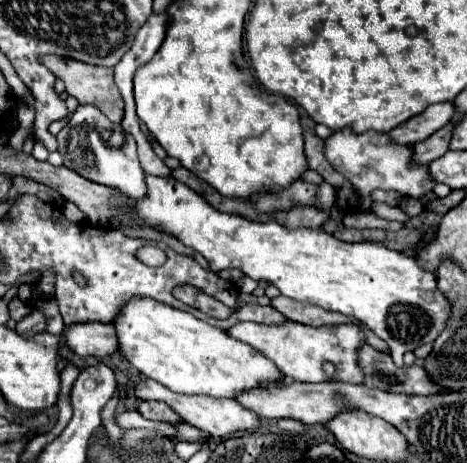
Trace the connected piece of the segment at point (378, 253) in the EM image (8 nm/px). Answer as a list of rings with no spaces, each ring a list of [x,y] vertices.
[[[147,175],[147,197],[133,201],[137,207],[137,217],[117,217],[113,221],[123,221],[135,227],[161,227],[163,233],[175,235],[187,247],[199,251],[213,273],[219,273],[229,267],[241,269],[247,277],[255,281],[265,281],[279,287],[281,295],[291,297],[295,301],[313,303],[327,311],[339,311],[343,315],[351,315],[365,323],[377,337],[381,337],[391,347],[391,357],[397,367],[403,367],[403,353],[415,351],[423,343],[435,341],[445,329],[451,317],[451,301],[439,291],[437,275],[433,271],[423,269],[415,257],[409,257],[399,251],[391,251],[379,243],[345,243],[335,239],[333,235],[309,229],[285,229],[283,225],[269,223],[251,223],[241,215],[229,215],[215,211],[207,205],[207,201],[189,191],[183,183],[177,183],[173,177],[151,177]]]

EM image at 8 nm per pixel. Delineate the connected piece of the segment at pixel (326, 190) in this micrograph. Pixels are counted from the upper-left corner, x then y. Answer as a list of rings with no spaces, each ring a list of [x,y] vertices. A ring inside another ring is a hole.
[[[321,183],[321,185],[319,185],[319,201],[321,201],[321,205],[323,205],[323,211],[325,211],[325,213],[329,213],[329,211],[331,211],[331,207],[333,207],[335,199],[337,199],[337,195],[335,195],[333,185],[329,185],[329,183]]]

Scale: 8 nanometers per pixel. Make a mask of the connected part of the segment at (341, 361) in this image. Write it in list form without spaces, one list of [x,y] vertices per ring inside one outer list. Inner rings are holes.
[[[287,321],[277,327],[259,325],[259,323],[239,323],[229,329],[229,335],[261,351],[271,359],[289,379],[303,383],[323,383],[323,381],[345,381],[345,383],[363,383],[363,371],[359,367],[359,349],[365,345],[365,335],[357,325],[327,325],[327,327],[309,327],[295,321]],[[329,361],[335,365],[335,373],[329,377],[323,371],[323,363]]]

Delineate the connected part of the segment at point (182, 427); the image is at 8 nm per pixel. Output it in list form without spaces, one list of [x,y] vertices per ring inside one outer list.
[[[185,423],[175,425],[175,429],[179,431],[179,439],[173,439],[173,443],[177,443],[177,441],[189,441],[189,443],[193,443],[193,441],[199,441],[201,437],[205,437],[203,431],[197,431],[197,427],[189,427]]]

